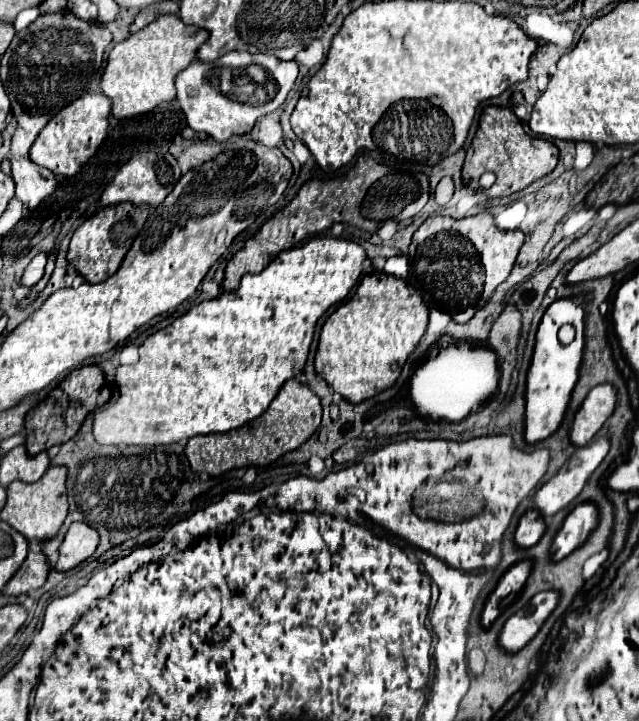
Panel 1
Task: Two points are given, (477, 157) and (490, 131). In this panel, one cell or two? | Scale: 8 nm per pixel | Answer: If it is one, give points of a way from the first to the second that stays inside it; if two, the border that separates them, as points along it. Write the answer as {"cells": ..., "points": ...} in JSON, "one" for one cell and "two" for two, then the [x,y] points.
{"cells":"one","points":[[491,146]]}

